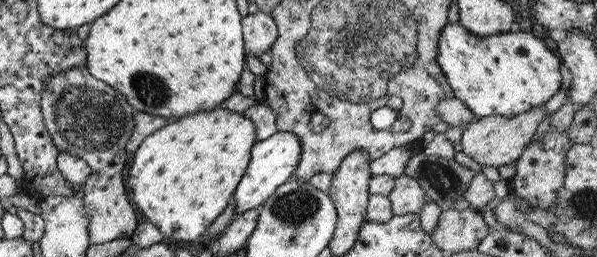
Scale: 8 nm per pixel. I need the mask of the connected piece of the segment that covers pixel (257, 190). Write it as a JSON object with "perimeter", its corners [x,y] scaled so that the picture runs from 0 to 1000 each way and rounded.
{"perimeter":[[[462,514],[439,549],[427,549],[419,584],[409,681],[394,728],[390,763],[392,840],[439,798],[464,728],[486,696],[504,607],[504,549],[489,514]]]}

